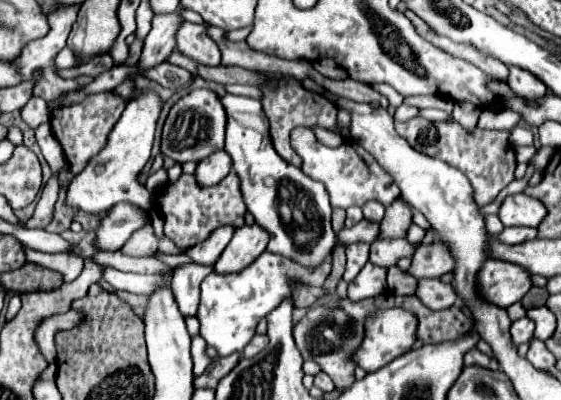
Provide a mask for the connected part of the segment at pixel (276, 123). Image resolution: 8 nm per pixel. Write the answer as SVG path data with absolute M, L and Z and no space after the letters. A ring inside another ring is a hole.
M288 77L290 83L286 83L286 87L278 87L278 89L264 89L264 99L262 99L262 105L264 105L264 113L270 121L270 137L272 137L272 143L274 143L274 149L278 151L278 155L282 159L286 159L290 165L296 165L300 167L302 165L302 159L300 155L290 147L290 133L292 129L296 127L308 127L308 129L314 129L314 127L324 127L332 133L338 133L342 139L352 139L350 135L350 129L340 129L338 125L338 119L336 119L336 105L326 99L324 95L320 93L312 93L312 91L306 91L298 79L294 77Z

